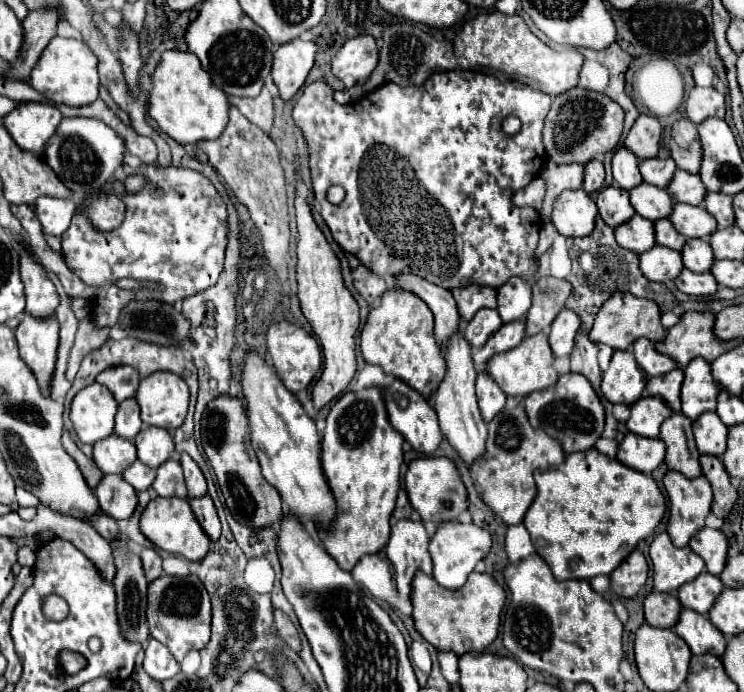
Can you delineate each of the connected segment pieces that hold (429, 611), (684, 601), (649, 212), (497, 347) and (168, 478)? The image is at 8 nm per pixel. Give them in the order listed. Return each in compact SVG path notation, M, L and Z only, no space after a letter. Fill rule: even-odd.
M473 571L467 583L457 591L449 591L441 587L433 577L419 573L415 575L411 597L415 627L437 651L453 651L455 655L483 651L499 635L501 609L505 599L505 589L487 573Z
M701 573L695 581L683 585L683 589L679 589L679 601L683 607L695 609L697 613L707 615L721 591L723 591L723 583L717 575Z
M641 183L635 189L631 189L629 195L631 195L633 209L649 221L669 217L673 211L673 199L669 197L669 193L665 189L655 187L655 185Z
M513 321L511 325L503 325L495 335L489 337L489 341L483 345L483 349L479 349L473 355L473 361L477 367L485 367L487 361L503 351L509 351L513 347L517 347L525 337L525 325L523 321Z
M169 459L157 469L153 489L161 497L187 497L185 479L183 479L183 471L181 471L179 461Z

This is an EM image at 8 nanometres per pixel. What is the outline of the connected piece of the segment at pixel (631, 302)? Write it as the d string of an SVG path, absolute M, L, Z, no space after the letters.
M615 293L611 299L603 303L589 331L593 343L605 343L611 349L629 349L637 339L647 337L651 341L663 341L667 337L667 329L661 325L661 311L655 301L633 297L631 293Z

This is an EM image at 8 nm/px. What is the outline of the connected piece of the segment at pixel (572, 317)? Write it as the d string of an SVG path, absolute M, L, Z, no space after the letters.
M563 309L555 317L551 331L549 331L549 345L555 353L555 357L563 357L573 351L573 339L577 335L579 325L581 325L581 319L571 309Z

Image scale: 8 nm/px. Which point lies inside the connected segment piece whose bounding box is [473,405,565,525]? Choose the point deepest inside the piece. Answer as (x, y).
(515, 450)

